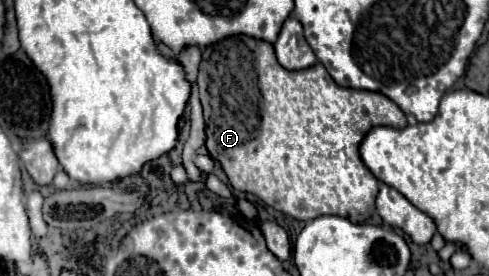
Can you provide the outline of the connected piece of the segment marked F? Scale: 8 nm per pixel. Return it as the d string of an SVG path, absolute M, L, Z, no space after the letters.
M234 35L234 37L228 37L228 39L222 39L210 47L206 47L202 51L202 61L200 61L200 73L198 73L198 87L200 87L200 101L202 101L202 109L204 109L204 121L206 121L206 149L208 153L220 161L224 173L228 175L230 179L230 185L236 189L236 191L244 191L244 193L252 193L256 195L258 199L262 199L266 205L294 217L294 219L300 219L300 221L306 221L306 219L314 219L314 217L320 217L320 215L338 215L338 217L346 217L350 221L366 221L374 209L376 209L376 195L378 195L378 189L380 189L380 183L378 179L366 169L366 165L362 163L360 159L360 143L364 139L364 135L378 123L378 125L384 125L384 127L394 127L394 129L404 129L408 125L408 121L404 123L404 113L402 109L390 101L386 95L382 93L374 93L374 91L358 91L358 89L346 89L346 87L338 87L334 83L334 79L328 75L326 67L322 63L316 63L312 65L310 69L304 69L304 71L286 71L278 65L276 57L274 57L274 49L270 43L266 41L258 41L258 39L252 39L252 37L246 37L246 35Z

